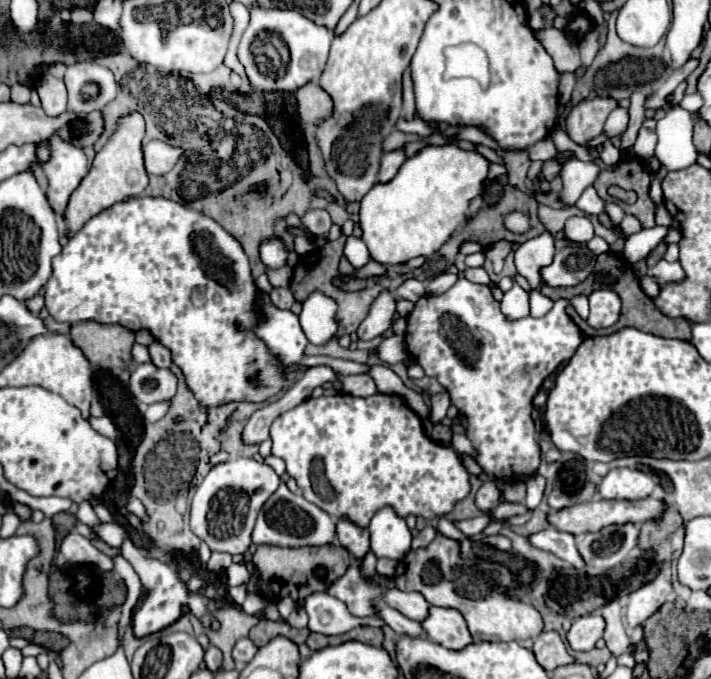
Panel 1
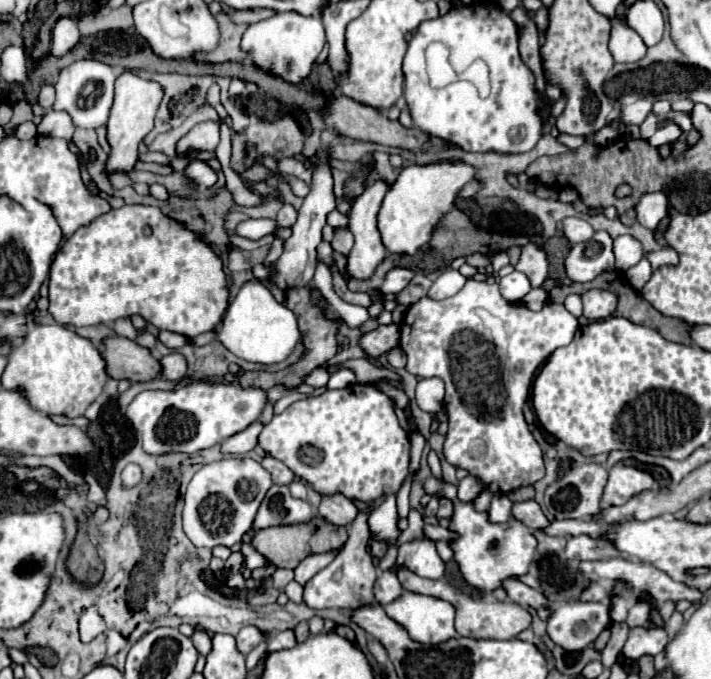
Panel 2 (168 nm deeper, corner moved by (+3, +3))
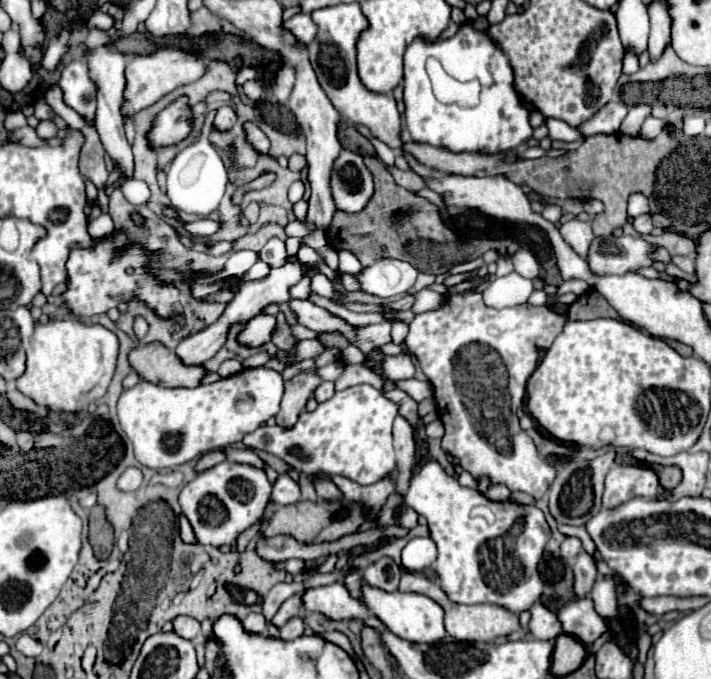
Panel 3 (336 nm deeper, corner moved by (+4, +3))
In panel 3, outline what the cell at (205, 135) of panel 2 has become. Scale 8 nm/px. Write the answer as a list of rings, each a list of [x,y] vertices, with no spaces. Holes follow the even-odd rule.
[[[222,106],[216,116],[214,116],[214,130],[218,132],[228,132],[236,122],[236,112],[228,106]]]

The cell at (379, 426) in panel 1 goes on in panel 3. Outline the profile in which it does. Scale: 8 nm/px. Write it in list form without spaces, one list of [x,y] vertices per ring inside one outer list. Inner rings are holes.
[[[370,384],[350,386],[336,392],[330,400],[320,402],[316,410],[300,412],[298,422],[290,428],[260,426],[244,436],[244,444],[264,450],[302,474],[340,474],[356,484],[368,486],[388,478],[396,470],[392,446],[392,422],[398,406]]]

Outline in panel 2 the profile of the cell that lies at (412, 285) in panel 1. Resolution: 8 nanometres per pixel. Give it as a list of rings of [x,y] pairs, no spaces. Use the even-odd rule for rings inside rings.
[[[391,268],[387,274],[385,274],[385,280],[383,280],[383,284],[381,284],[381,292],[383,294],[397,294],[397,292],[401,292],[409,282],[411,282],[411,278],[415,276],[415,272],[413,270],[409,270],[409,268]]]

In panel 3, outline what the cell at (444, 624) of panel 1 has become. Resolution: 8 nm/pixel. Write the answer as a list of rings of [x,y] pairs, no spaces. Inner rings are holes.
[[[364,584],[362,600],[386,624],[386,628],[390,632],[394,632],[396,636],[400,636],[404,640],[418,642],[418,644],[434,644],[434,642],[438,642],[438,640],[442,640],[446,636],[442,606],[434,604],[434,600],[430,600],[424,594],[384,592],[384,590],[378,590],[378,588],[372,588],[372,586]]]

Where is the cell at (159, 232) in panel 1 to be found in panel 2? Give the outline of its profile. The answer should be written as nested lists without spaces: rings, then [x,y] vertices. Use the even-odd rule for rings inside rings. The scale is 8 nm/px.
[[[121,206],[99,216],[89,226],[79,228],[63,242],[49,272],[49,314],[59,324],[71,326],[111,324],[117,318],[139,314],[159,330],[193,338],[213,330],[223,320],[227,298],[227,278],[221,258],[197,234],[153,206]]]

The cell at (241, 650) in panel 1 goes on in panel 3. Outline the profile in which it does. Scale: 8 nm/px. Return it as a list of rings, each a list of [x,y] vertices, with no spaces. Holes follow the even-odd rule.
[[[250,614],[250,616],[242,622],[242,626],[244,626],[246,632],[250,632],[250,634],[260,634],[260,636],[266,634],[266,618],[264,618],[262,614]]]

